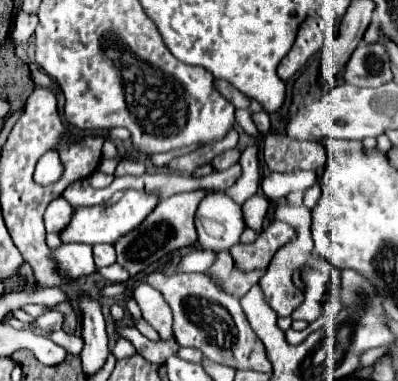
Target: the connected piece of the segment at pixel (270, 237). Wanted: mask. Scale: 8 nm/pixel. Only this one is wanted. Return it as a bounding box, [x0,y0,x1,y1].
[230,221,296,271]

